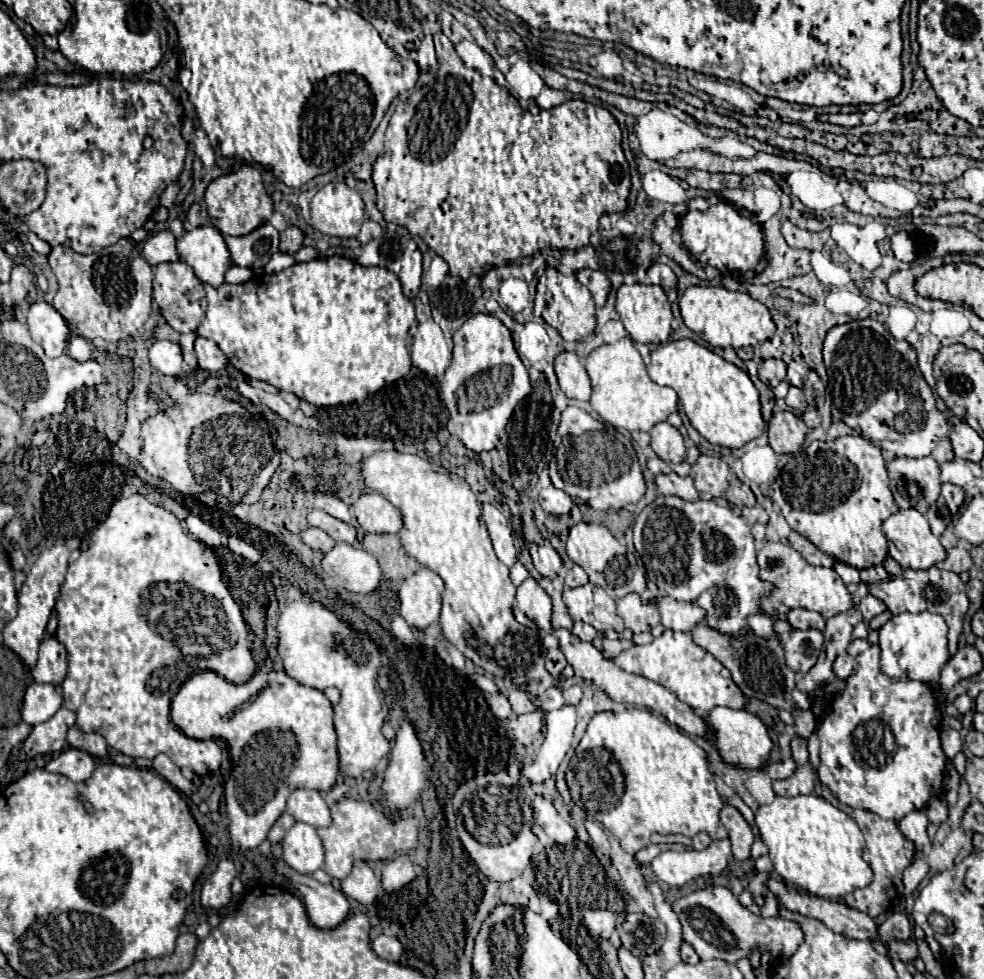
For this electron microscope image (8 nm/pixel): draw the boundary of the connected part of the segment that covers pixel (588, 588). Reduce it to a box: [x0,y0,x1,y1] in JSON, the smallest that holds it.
[564,583,624,633]

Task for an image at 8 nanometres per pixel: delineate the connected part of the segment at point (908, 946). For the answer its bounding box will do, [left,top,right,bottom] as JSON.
[884,939,918,963]

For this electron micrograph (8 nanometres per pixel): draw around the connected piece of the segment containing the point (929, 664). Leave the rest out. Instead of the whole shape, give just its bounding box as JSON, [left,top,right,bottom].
[878,613,950,685]

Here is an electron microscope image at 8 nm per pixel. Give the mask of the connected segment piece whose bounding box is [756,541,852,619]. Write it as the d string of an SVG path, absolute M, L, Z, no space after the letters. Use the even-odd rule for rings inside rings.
M768 541L762 549L758 549L756 557L758 557L758 567L760 567L760 579L774 585L770 593L770 599L774 603L784 603L788 607L802 607L808 611L816 611L824 619L830 619L852 607L852 597L846 591L842 579L836 575L836 571L806 563L794 547Z

